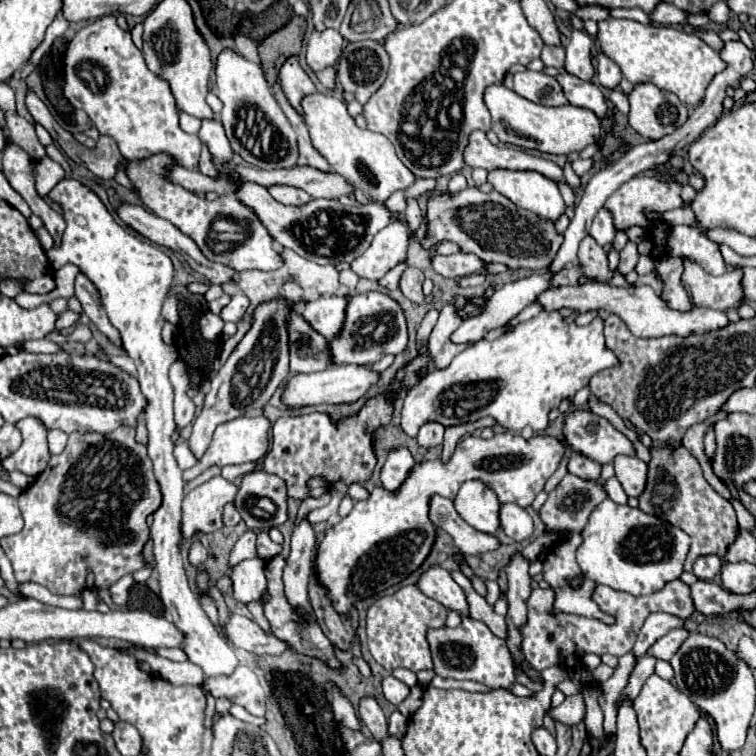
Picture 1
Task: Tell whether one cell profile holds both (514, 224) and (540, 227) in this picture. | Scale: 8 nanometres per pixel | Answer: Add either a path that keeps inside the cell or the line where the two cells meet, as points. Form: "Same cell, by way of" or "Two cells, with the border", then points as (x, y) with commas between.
Same cell, by way of (527, 229)

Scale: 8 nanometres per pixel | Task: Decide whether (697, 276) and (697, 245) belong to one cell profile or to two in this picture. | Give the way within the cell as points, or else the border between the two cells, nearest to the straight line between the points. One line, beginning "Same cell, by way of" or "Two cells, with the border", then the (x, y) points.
Two cells, with the border (683, 258), (697, 262), (712, 276), (725, 274), (728, 267)

